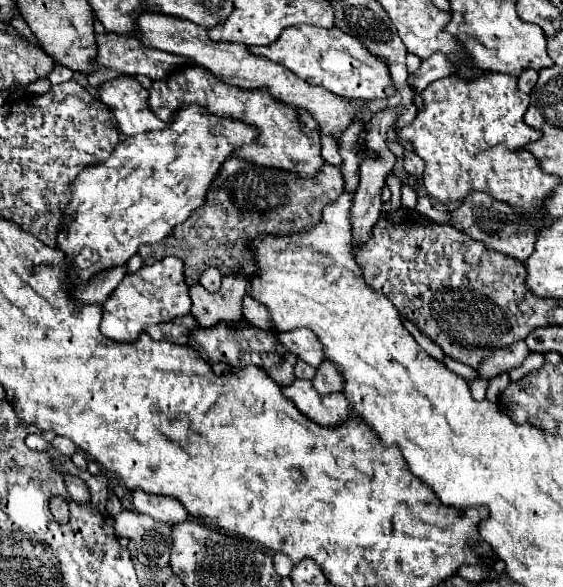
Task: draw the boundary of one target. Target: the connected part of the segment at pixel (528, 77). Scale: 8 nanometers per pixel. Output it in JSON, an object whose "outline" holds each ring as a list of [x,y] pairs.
{"outline":[[[533,69],[523,71],[523,73],[519,75],[519,89],[521,89],[523,93],[529,93],[529,91],[533,89],[533,85],[537,83],[537,77],[539,77],[539,73],[533,71]]]}

